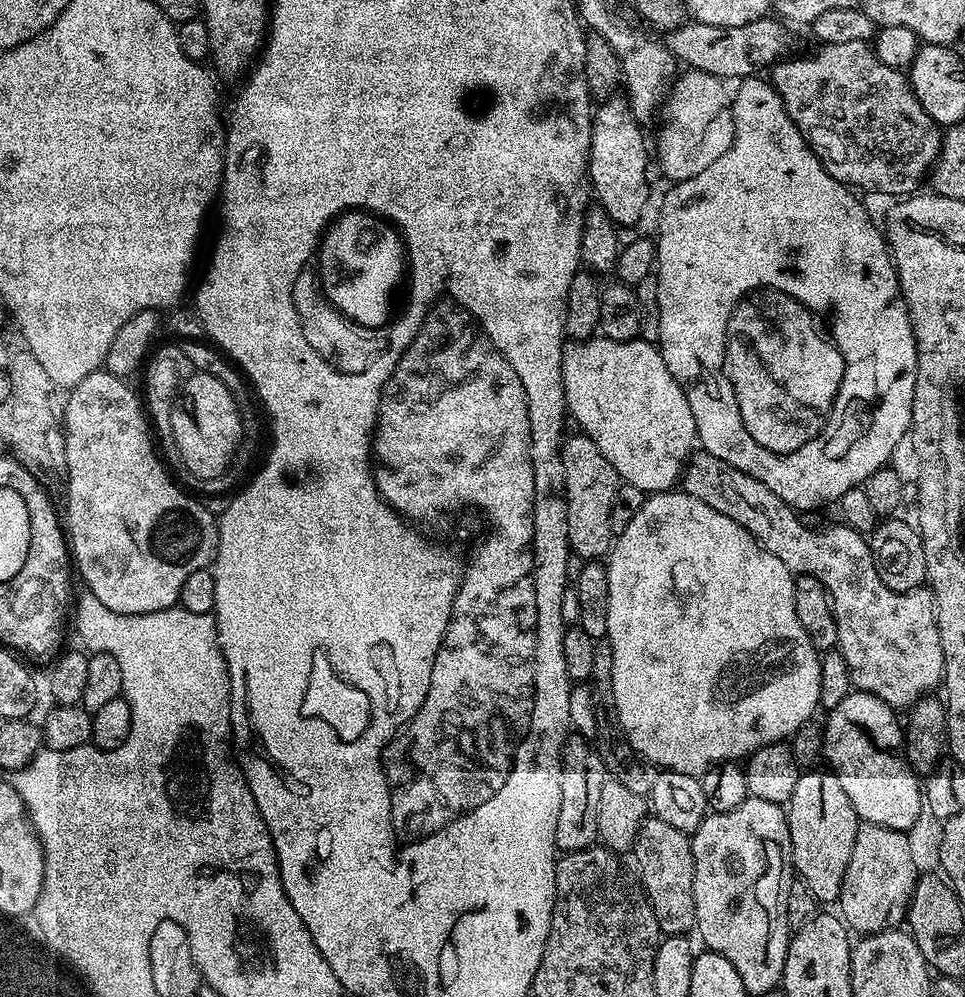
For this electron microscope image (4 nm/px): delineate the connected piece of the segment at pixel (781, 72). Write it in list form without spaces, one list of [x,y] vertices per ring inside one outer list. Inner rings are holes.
[[[838,42],[837,44],[820,44],[817,52],[813,56],[800,56],[797,60],[788,60],[789,58],[780,58],[772,64],[770,68],[770,82],[776,88],[776,92],[782,98],[782,102],[786,106],[786,110],[790,114],[790,118],[798,126],[798,130],[808,141],[808,144],[816,152],[818,157],[824,164],[824,169],[831,174],[835,180],[840,180],[843,184],[851,186],[853,189],[861,190],[865,188],[868,192],[881,192],[884,196],[896,196],[892,198],[904,198],[909,194],[915,193],[920,183],[925,183],[926,177],[931,173],[933,164],[940,156],[940,141],[942,139],[941,129],[930,118],[930,114],[926,114],[926,110],[922,110],[922,102],[918,102],[918,98],[912,89],[912,83],[909,82],[907,75],[901,69],[894,66],[886,66],[886,62],[882,62],[876,56],[875,47],[868,42]]]

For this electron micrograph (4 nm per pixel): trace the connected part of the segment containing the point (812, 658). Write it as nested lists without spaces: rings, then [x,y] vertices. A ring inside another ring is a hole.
[[[669,490],[649,495],[642,510],[630,518],[630,526],[615,537],[606,560],[610,598],[608,599],[607,641],[612,645],[611,707],[620,721],[620,730],[639,756],[660,770],[703,776],[713,764],[736,762],[747,758],[762,746],[779,744],[792,738],[813,719],[821,707],[819,678],[821,653],[810,642],[798,614],[794,611],[794,574],[774,554],[767,552],[734,518],[718,514],[698,498],[683,490]]]

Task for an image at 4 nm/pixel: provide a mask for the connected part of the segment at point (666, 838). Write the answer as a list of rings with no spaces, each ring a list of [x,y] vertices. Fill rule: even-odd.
[[[649,815],[636,839],[634,857],[640,863],[638,879],[644,886],[650,906],[654,910],[654,918],[658,918],[658,926],[664,936],[682,936],[691,933],[696,927],[696,907],[694,906],[694,854],[689,833],[674,830],[662,822],[657,816]]]

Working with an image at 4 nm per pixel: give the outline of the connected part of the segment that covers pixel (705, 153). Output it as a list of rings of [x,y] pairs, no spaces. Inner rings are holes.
[[[684,70],[673,79],[671,89],[662,105],[662,116],[664,112],[664,129],[660,132],[660,145],[655,145],[654,152],[660,155],[660,168],[669,176],[669,181],[685,180],[686,178],[694,178],[694,174],[702,174],[702,170],[706,170],[706,166],[711,166],[714,162],[718,162],[718,158],[722,158],[722,154],[726,154],[726,150],[730,150],[730,146],[734,142],[734,126],[736,121],[732,118],[732,105],[730,103],[730,88],[719,76],[712,73],[700,72],[695,70]]]

